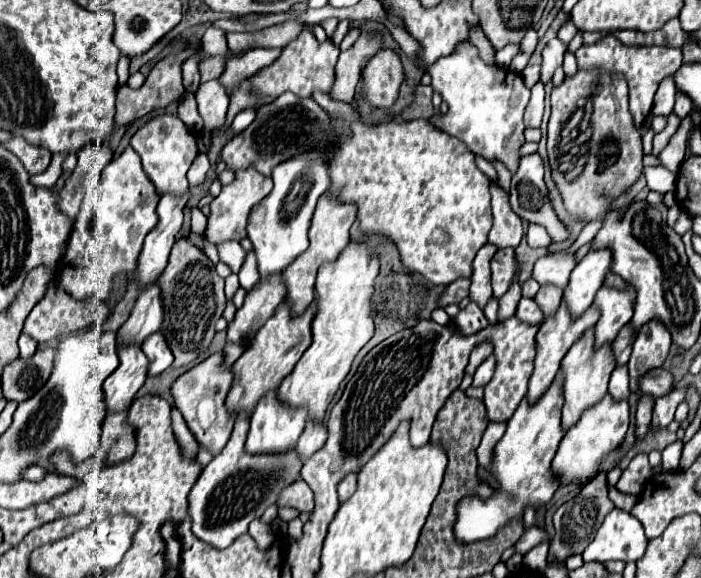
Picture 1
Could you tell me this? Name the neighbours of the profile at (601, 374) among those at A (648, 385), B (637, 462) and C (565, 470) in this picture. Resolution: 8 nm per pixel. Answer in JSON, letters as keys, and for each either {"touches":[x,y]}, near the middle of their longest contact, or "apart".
{"A":"apart","B":"apart","C":{"touches":[584,411]}}

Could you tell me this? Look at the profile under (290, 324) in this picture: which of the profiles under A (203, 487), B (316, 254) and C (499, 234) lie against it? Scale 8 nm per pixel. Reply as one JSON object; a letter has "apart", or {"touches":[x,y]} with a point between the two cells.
{"A":{"touches":[243,412]},"B":{"touches":[299,314]},"C":"apart"}

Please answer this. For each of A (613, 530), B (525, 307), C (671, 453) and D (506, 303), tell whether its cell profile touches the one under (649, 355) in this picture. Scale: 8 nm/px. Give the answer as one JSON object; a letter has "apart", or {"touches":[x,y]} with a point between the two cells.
{"A":"apart","B":"apart","C":"apart","D":"apart"}

